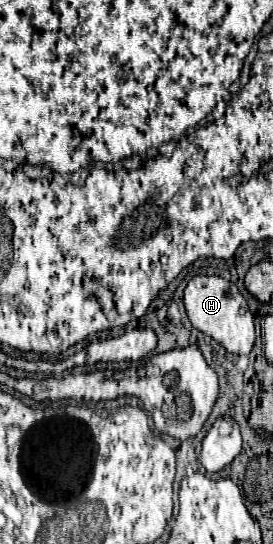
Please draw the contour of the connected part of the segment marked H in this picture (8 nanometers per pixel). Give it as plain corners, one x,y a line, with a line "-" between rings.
194,276
186,290
184,290
184,306
188,312
188,318
192,326
210,338
214,338
218,344
222,344
230,354
250,354
254,348
256,332
254,332
254,316
240,294
240,290
218,276

